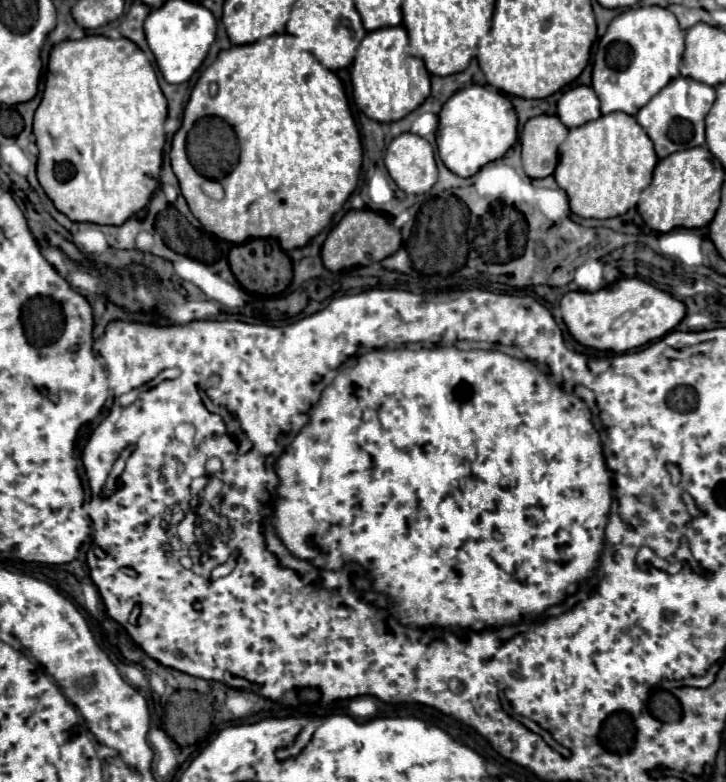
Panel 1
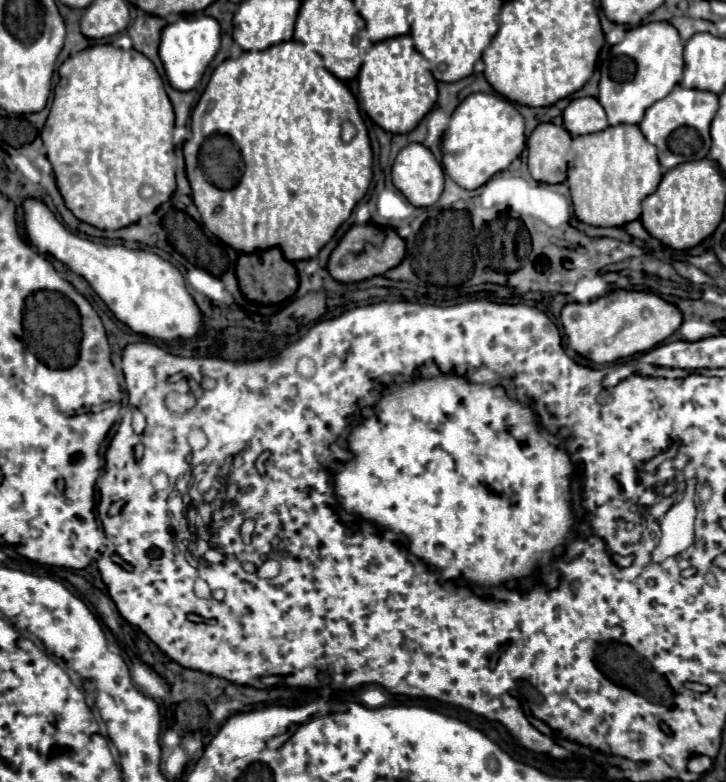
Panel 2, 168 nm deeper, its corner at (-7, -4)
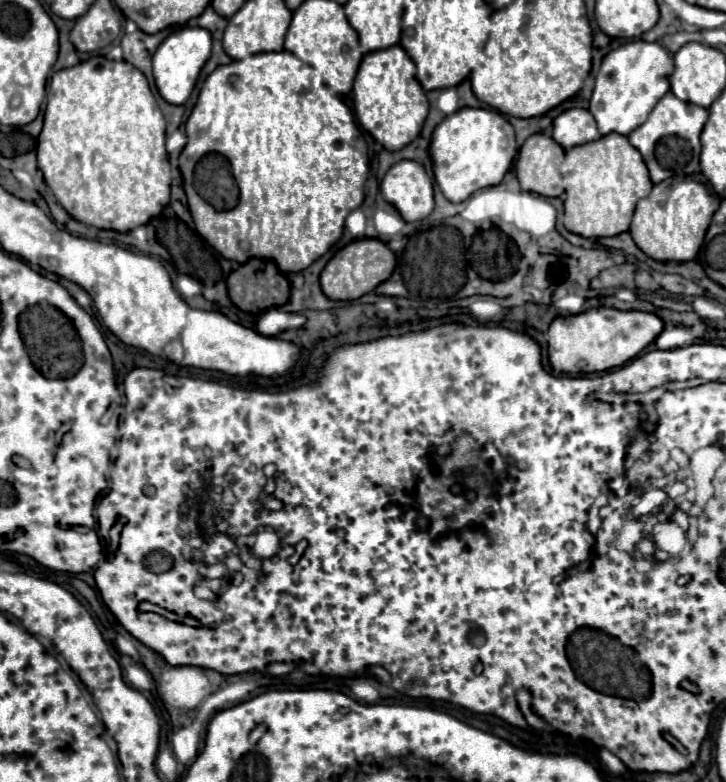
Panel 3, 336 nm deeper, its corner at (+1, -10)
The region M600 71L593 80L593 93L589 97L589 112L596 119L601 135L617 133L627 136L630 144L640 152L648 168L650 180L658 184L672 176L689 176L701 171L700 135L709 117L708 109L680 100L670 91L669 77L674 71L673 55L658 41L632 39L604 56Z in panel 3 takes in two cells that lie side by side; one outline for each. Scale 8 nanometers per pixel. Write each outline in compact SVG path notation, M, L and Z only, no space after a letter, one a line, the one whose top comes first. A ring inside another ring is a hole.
M632 39L608 52L601 63L600 71L593 80L593 83L596 82L596 86L591 86L593 93L588 98L589 112L596 119L601 135L617 133L628 136L641 123L645 122L653 107L670 91L669 77L675 67L673 55L666 52L666 48L662 44L658 44L658 41L647 42L644 39Z
M669 91L659 100L650 115L627 138L640 152L648 168L650 180L658 184L672 176L689 176L701 171L700 135L709 117L708 109L680 100Z

